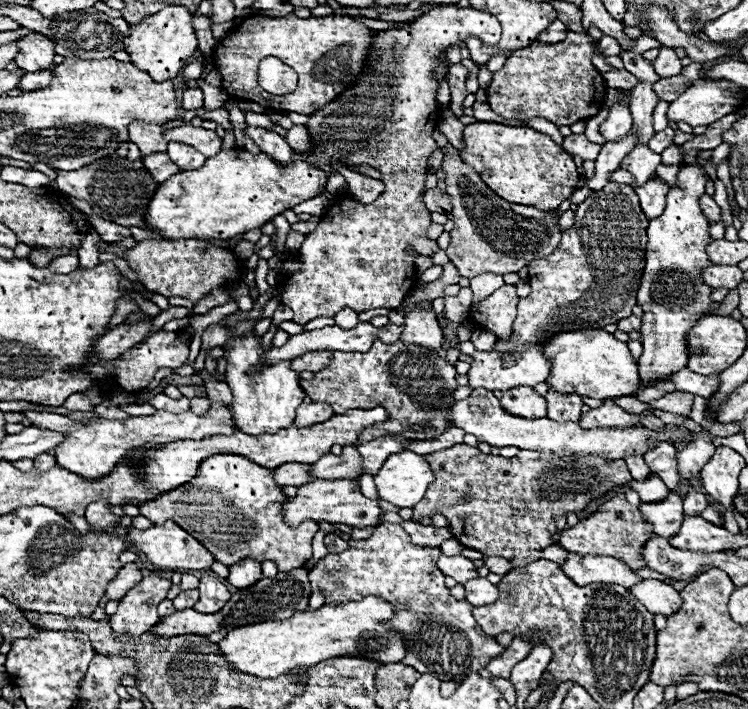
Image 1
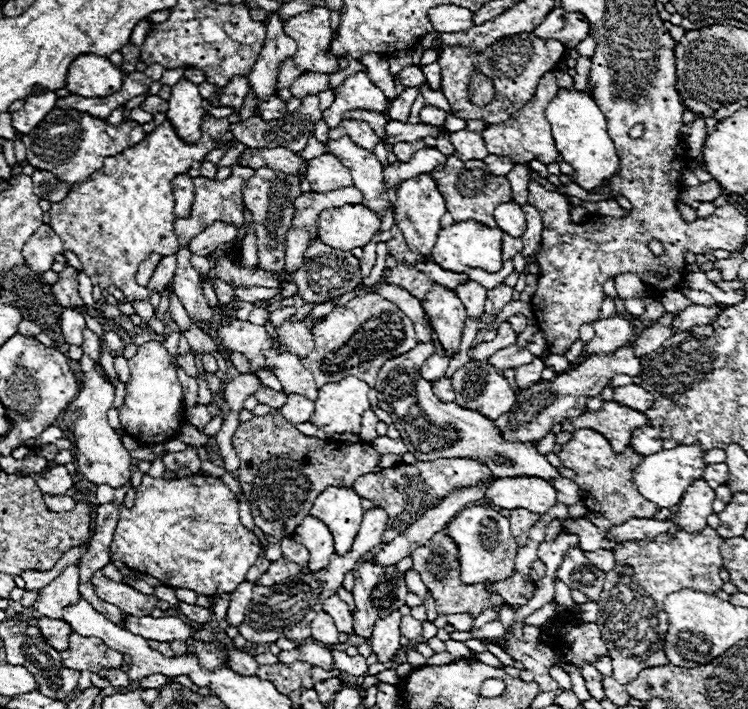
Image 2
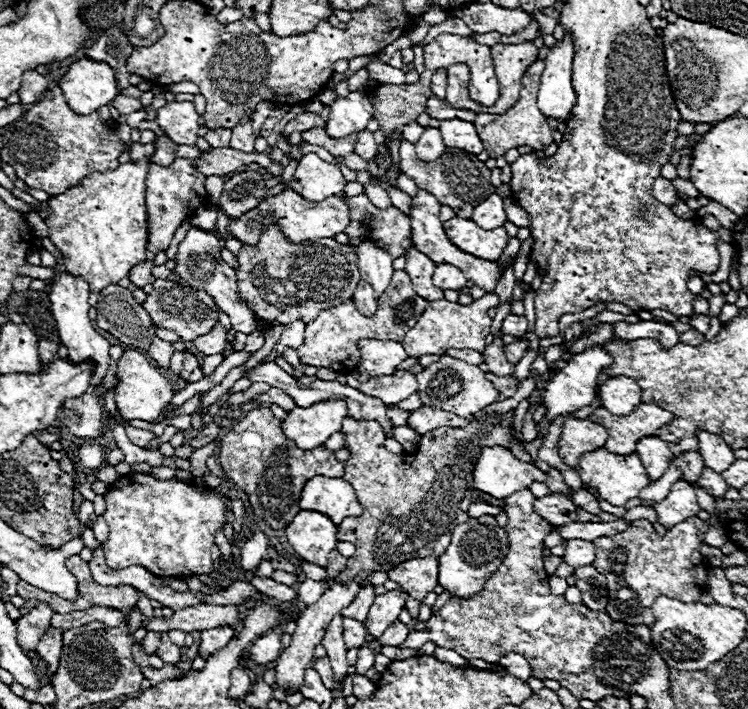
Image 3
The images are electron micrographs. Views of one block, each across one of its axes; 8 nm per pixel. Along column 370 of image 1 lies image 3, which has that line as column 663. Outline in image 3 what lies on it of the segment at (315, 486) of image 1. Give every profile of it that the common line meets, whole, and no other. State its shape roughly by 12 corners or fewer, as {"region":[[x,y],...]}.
{"region":[[678,480],[654,504],[658,522],[670,530],[700,512],[694,488]]}

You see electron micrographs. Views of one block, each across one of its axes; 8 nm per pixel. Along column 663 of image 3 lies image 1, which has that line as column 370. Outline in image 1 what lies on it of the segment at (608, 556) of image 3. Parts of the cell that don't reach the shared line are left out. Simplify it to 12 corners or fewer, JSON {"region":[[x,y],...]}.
{"region":[[378,524],[308,572],[326,602],[392,600],[402,664],[462,682],[504,652],[440,548]]}

